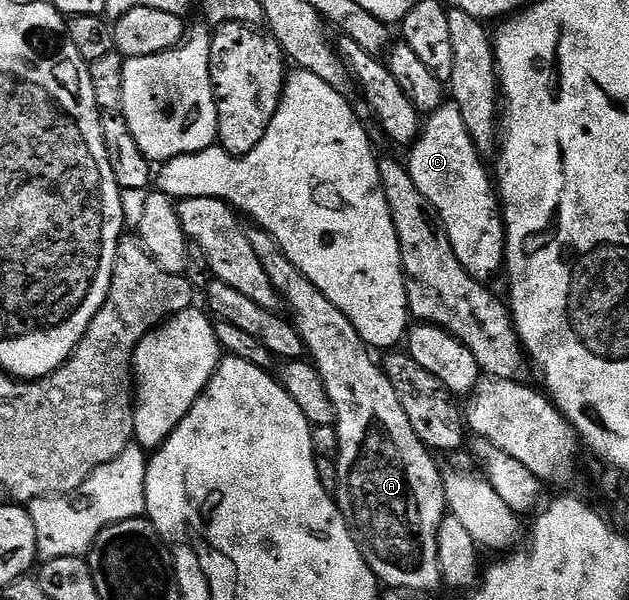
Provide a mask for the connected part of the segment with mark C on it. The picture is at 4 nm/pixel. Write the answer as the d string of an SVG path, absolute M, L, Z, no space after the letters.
M446 103L428 114L408 153L411 179L433 208L455 251L455 259L482 283L488 282L492 273L500 274L505 264L505 222L501 219L490 170L488 173L481 162L482 154L477 152L477 144L467 131L467 123L463 123L463 115L459 115L459 107Z

